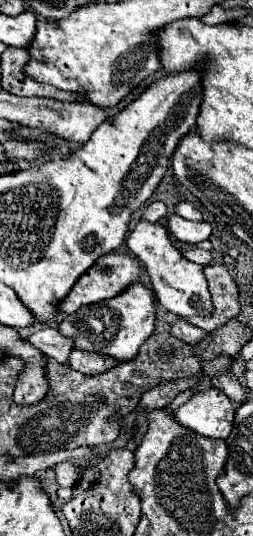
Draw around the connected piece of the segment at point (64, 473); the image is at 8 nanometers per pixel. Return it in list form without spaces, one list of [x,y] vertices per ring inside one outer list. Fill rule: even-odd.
[[[58,463],[54,467],[54,471],[56,471],[56,483],[58,483],[58,487],[72,487],[78,481],[76,463]]]

